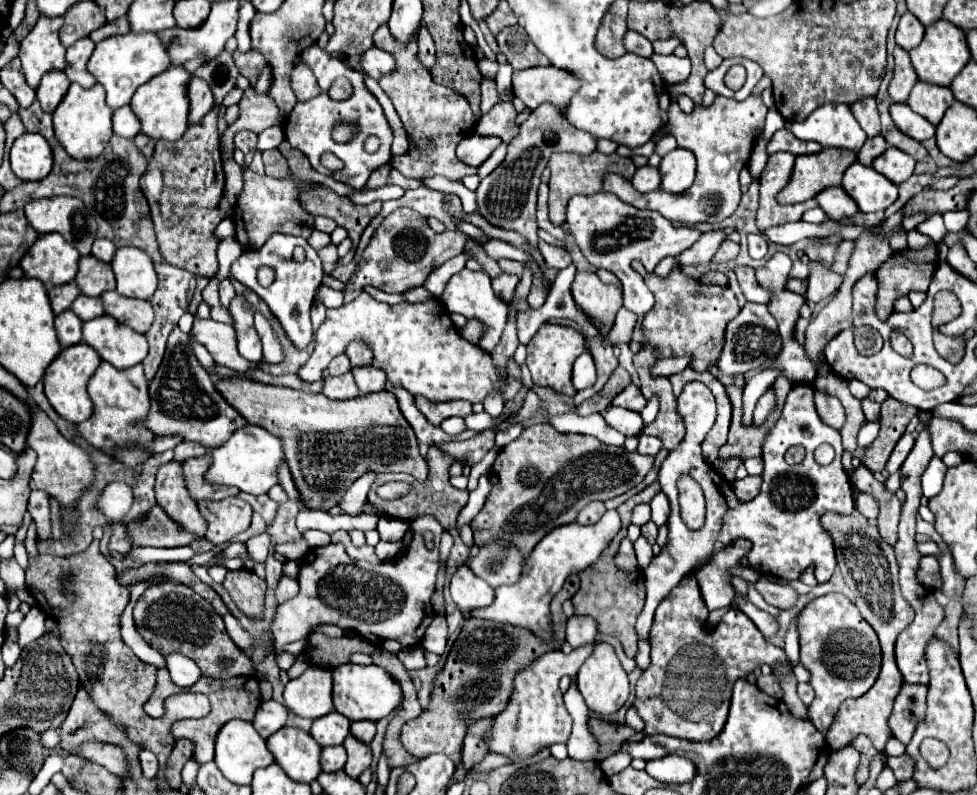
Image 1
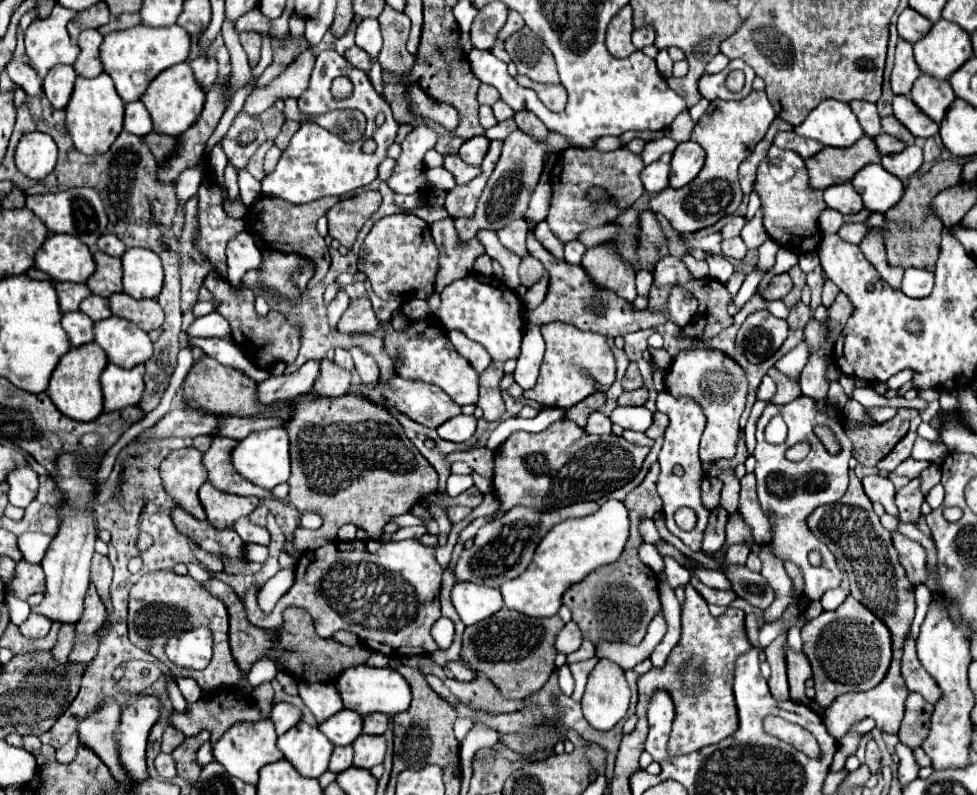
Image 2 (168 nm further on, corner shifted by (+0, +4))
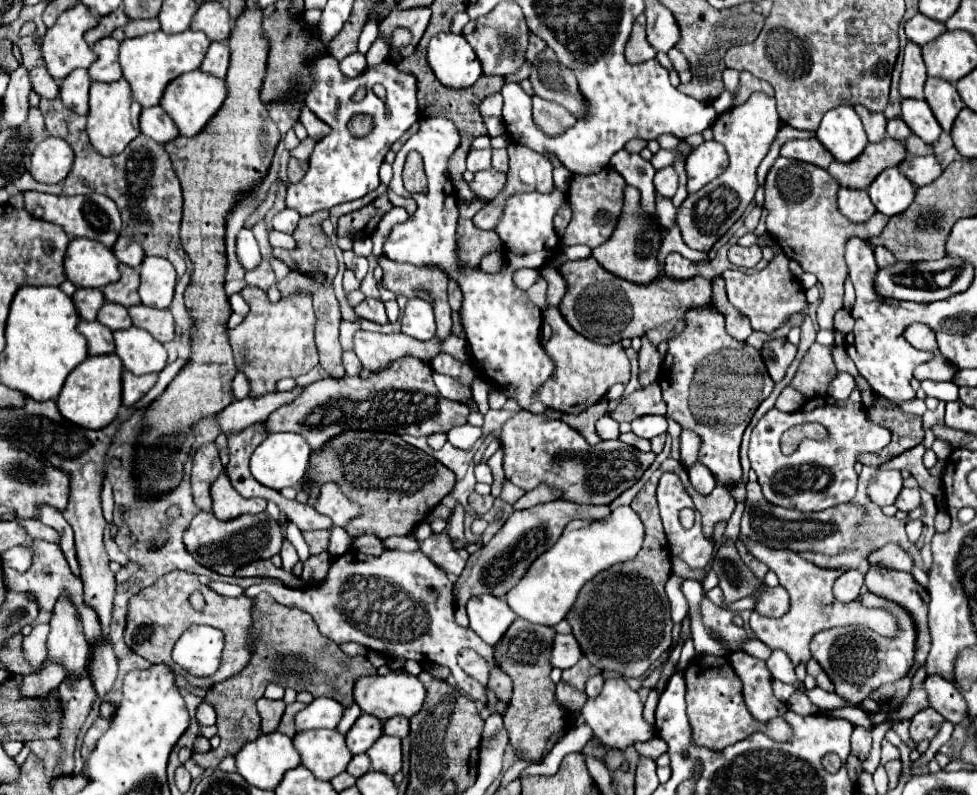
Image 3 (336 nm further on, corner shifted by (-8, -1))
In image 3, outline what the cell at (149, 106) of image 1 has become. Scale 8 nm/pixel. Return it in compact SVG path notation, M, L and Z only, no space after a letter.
M193 70L193 72L187 72L187 74L175 78L167 86L167 90L161 98L161 108L169 116L173 116L181 136L197 136L209 124L209 120L219 112L225 98L227 98L227 82L223 78L215 78L213 74Z

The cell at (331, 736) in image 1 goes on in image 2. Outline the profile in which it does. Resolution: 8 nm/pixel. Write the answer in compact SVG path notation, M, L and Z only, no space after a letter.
M343 709L335 713L333 717L319 723L319 731L333 743L333 745L351 745L355 737L359 737L363 731L363 717L355 711Z

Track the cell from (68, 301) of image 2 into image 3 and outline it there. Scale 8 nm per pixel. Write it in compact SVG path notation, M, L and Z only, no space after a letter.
M79 288L73 294L73 302L75 302L81 318L93 322L93 320L97 320L99 308L105 304L105 296L97 288Z

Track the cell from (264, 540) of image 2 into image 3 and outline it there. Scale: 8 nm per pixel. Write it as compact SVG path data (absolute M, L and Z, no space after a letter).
M199 512L189 528L183 534L183 544L187 552L205 568L223 574L233 576L237 568L243 564L251 564L255 560L269 560L275 554L279 554L283 542L281 528L275 518L271 518L267 512L259 514L243 514L233 520L217 520L213 512Z

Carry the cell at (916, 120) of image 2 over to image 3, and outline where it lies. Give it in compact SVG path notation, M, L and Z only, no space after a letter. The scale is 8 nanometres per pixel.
M915 98L903 100L901 118L911 128L911 132L917 134L927 144L933 144L939 138L939 134L943 132L925 100L915 100Z

